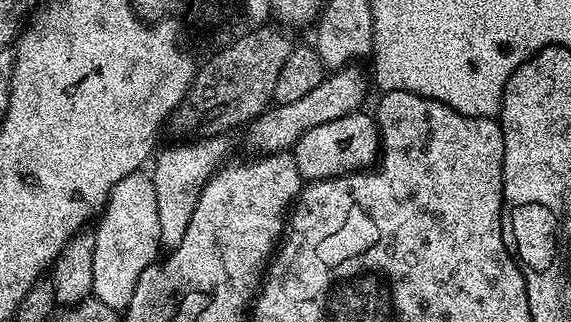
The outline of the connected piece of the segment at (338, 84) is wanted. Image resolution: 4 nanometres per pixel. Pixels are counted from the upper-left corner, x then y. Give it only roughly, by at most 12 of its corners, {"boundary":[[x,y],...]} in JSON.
{"boundary":[[331,71],[245,129],[258,154],[290,152],[312,126],[359,111],[368,76]]}

